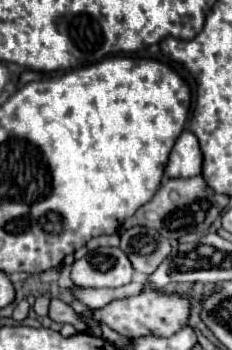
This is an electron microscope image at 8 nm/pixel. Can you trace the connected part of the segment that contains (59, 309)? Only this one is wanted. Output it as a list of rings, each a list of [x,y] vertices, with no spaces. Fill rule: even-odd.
[[[52,300],[50,302],[50,318],[54,320],[54,322],[60,322],[60,324],[64,324],[64,322],[68,322],[68,324],[72,324],[78,332],[84,332],[86,330],[86,322],[80,318],[80,314],[76,314],[68,304],[64,304],[62,300]]]

